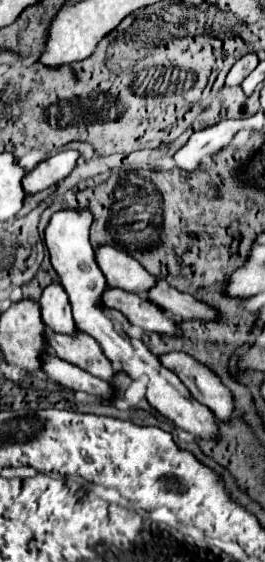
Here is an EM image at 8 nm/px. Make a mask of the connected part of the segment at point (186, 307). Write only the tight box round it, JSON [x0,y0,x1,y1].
[146,278,218,320]

